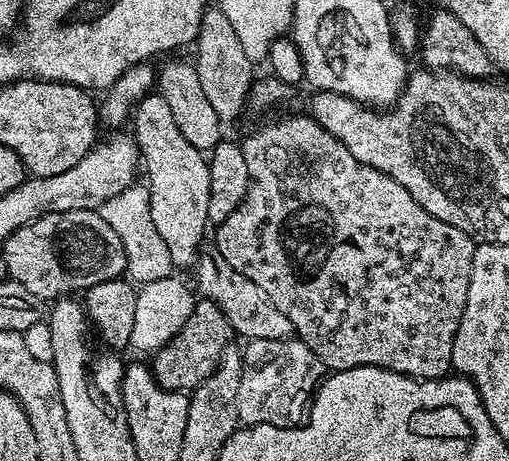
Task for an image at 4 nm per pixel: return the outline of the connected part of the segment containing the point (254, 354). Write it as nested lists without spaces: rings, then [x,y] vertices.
[[[300,339],[247,340],[242,354],[242,374],[237,392],[238,420],[243,426],[271,425],[272,427],[295,428],[307,416],[310,402],[314,400],[319,385],[324,380],[322,360]]]

